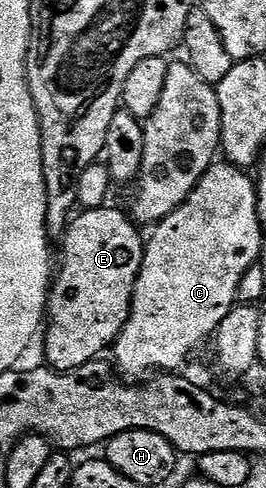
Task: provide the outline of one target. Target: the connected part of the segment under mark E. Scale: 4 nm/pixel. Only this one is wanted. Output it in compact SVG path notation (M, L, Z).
M105 207L103 209L86 209L77 212L71 218L70 224L63 234L64 250L60 253L60 265L58 261L58 272L55 274L54 280L50 285L50 296L48 298L48 307L46 310L46 332L44 337L44 357L49 366L55 369L58 373L75 374L76 370L81 369L83 365L91 365L93 361L101 356L100 353L104 348L115 346L116 338L120 336L120 332L124 330L124 324L128 321L128 315L132 312L132 292L136 286L136 280L140 274L142 267L142 259L144 258L145 238L140 238L141 230L138 228L137 222L133 220L127 212L124 213L120 209L112 209L113 207Z

